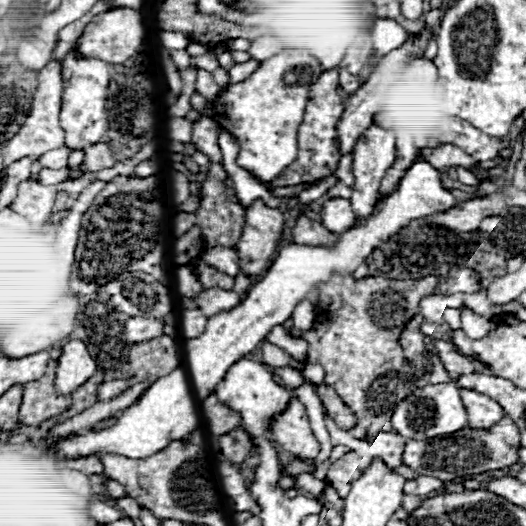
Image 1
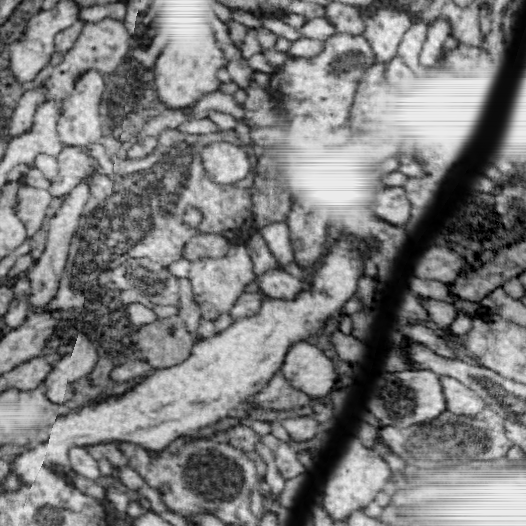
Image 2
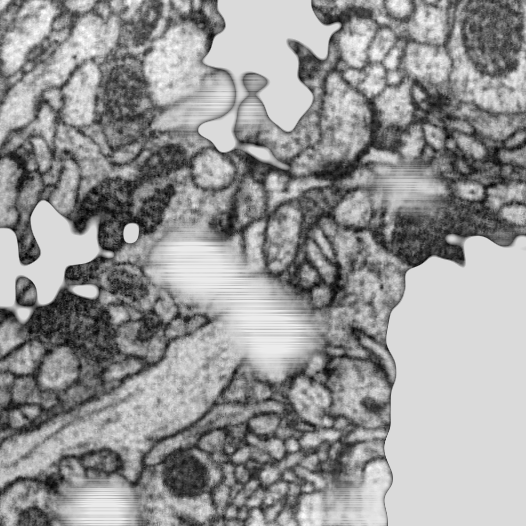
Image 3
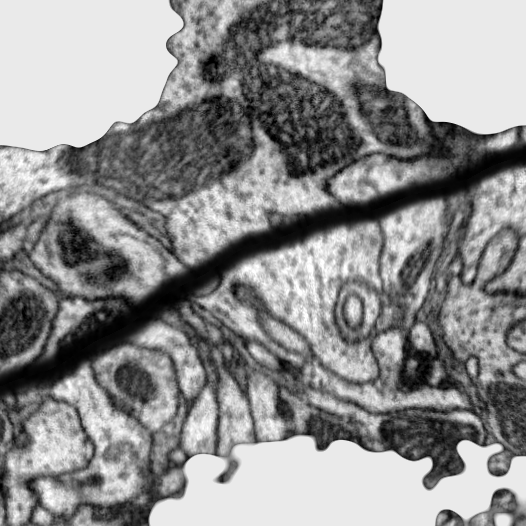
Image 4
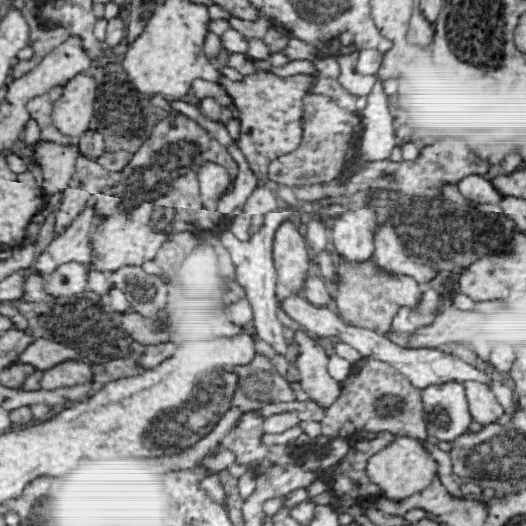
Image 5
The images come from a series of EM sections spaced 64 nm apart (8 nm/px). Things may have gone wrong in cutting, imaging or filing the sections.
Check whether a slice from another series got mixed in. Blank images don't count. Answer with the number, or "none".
4

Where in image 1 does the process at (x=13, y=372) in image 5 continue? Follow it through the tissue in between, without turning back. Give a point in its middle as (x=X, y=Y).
(x=6, y=410)

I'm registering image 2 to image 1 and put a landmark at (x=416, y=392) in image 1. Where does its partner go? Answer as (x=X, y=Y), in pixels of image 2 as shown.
(x=391, y=379)

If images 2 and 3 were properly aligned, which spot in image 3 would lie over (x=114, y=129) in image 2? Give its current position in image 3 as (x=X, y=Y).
(x=107, y=113)

